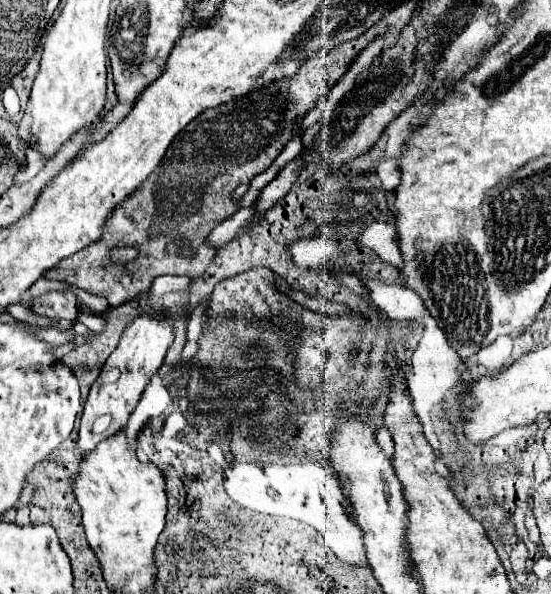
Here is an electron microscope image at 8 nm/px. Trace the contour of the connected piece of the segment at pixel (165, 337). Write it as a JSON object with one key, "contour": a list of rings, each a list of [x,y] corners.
{"contour":[[[140,315],[128,323],[116,351],[108,357],[96,383],[90,387],[90,395],[86,399],[80,419],[78,433],[80,455],[86,455],[102,439],[108,439],[126,427],[126,421],[136,409],[144,389],[150,385],[156,371],[162,367],[164,355],[172,341],[174,341],[172,325],[162,315]]]}

